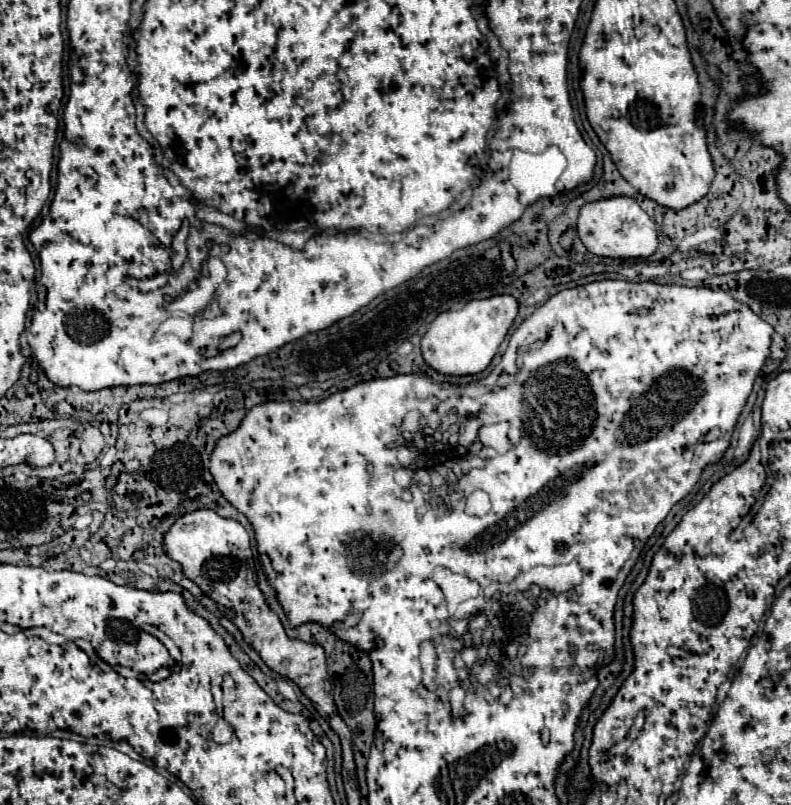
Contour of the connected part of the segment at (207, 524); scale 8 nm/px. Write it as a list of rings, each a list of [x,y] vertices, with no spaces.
[[[195,510],[183,514],[163,538],[165,554],[179,562],[183,574],[191,578],[219,608],[219,612],[229,618],[245,642],[255,648],[263,662],[277,674],[293,680],[301,692],[311,700],[315,710],[329,722],[331,730],[341,738],[343,752],[351,752],[351,732],[335,710],[331,696],[331,678],[327,674],[327,662],[321,646],[305,644],[301,640],[289,640],[279,618],[265,604],[263,592],[257,586],[253,554],[249,548],[249,534],[237,520],[221,518],[213,510]]]

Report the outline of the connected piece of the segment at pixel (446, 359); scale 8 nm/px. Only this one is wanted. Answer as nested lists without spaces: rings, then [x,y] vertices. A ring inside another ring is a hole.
[[[509,294],[491,296],[485,300],[471,300],[461,310],[441,312],[421,338],[421,352],[425,362],[437,372],[451,376],[483,372],[491,364],[501,342],[505,340],[517,312],[519,302],[515,296]]]

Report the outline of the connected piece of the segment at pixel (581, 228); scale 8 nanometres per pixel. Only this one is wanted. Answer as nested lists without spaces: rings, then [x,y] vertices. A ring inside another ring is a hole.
[[[629,196],[601,198],[587,202],[579,210],[577,234],[585,248],[595,256],[607,258],[645,258],[657,250],[657,226]]]

